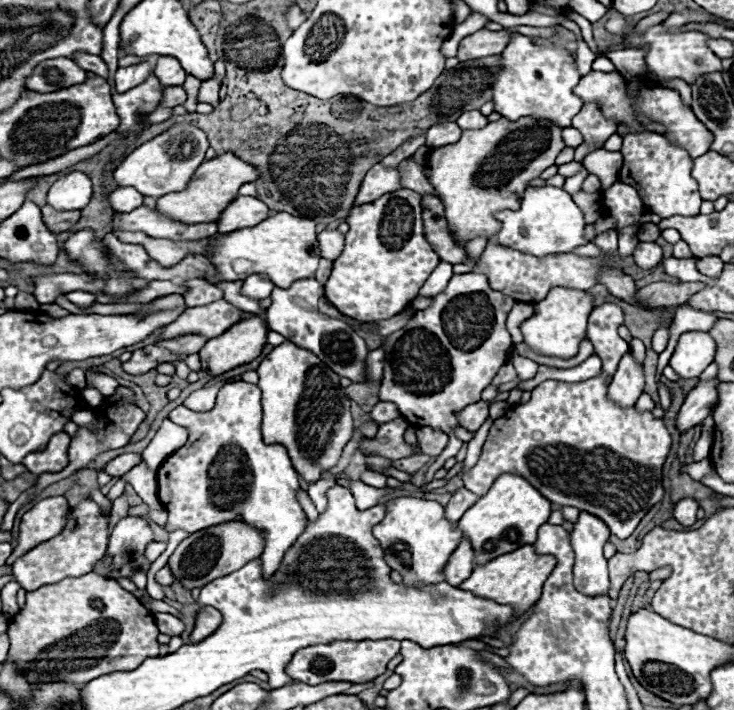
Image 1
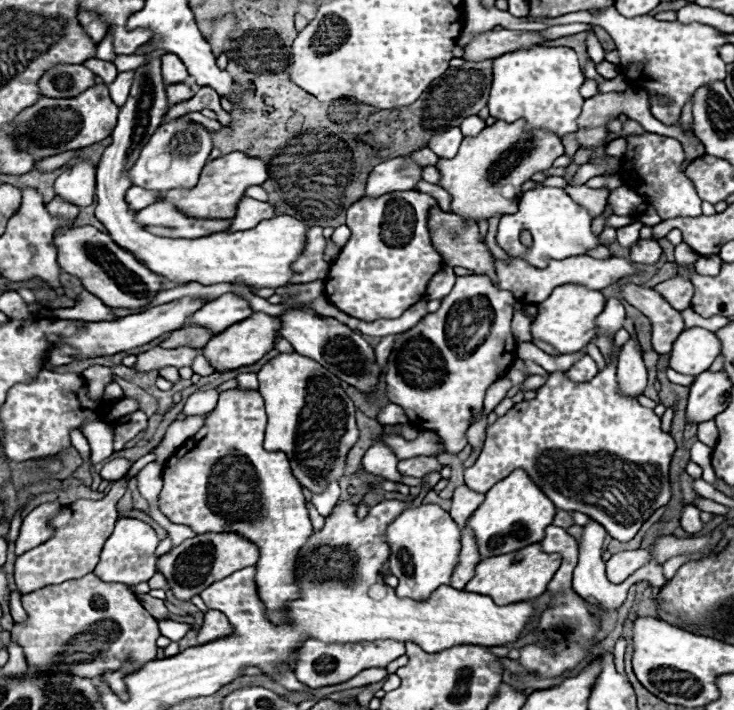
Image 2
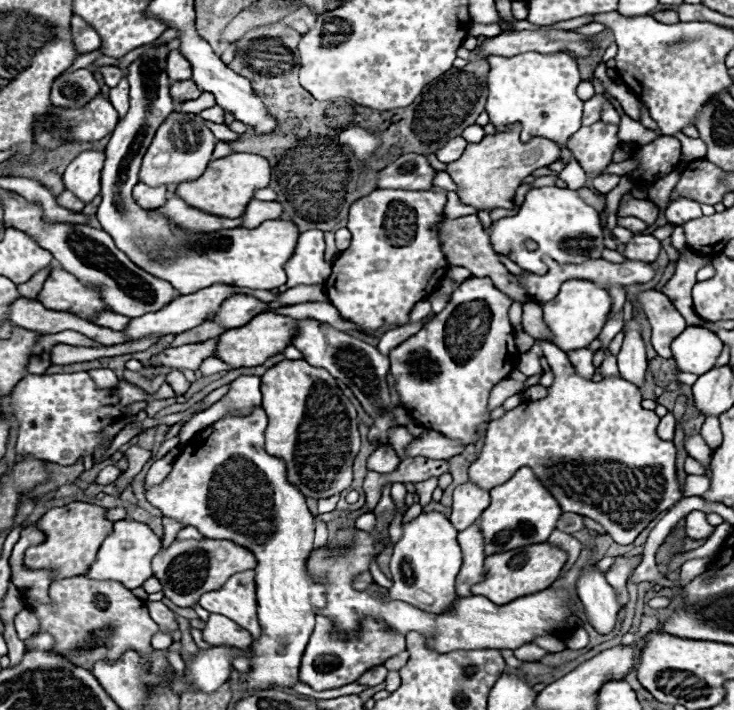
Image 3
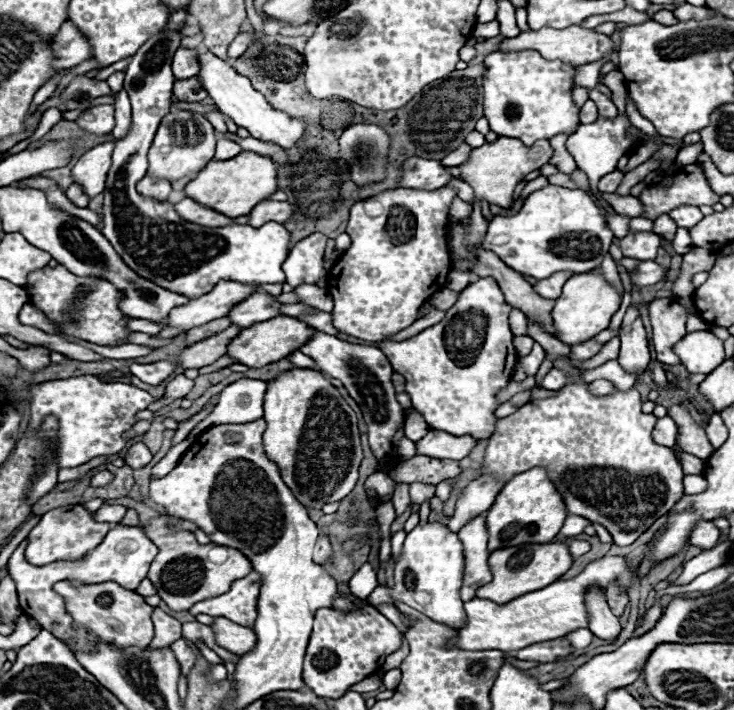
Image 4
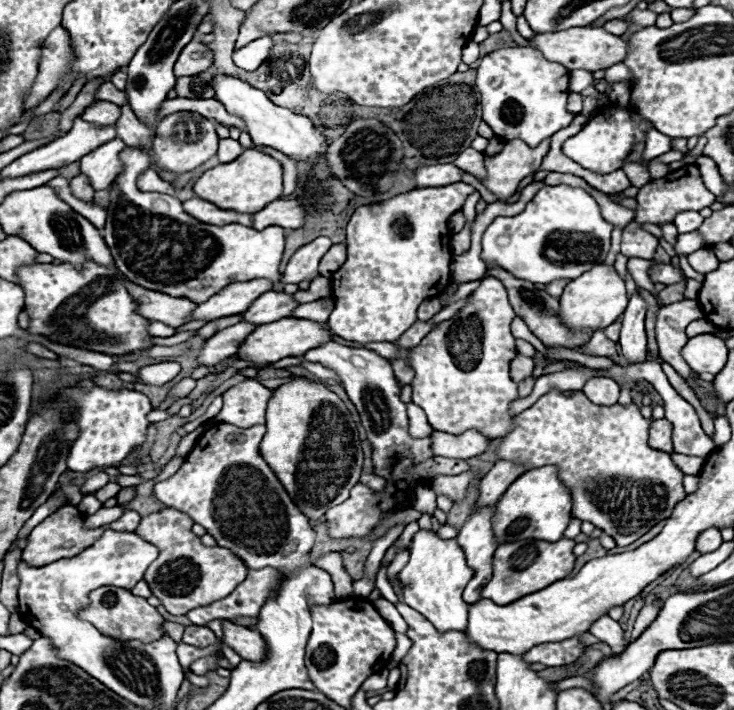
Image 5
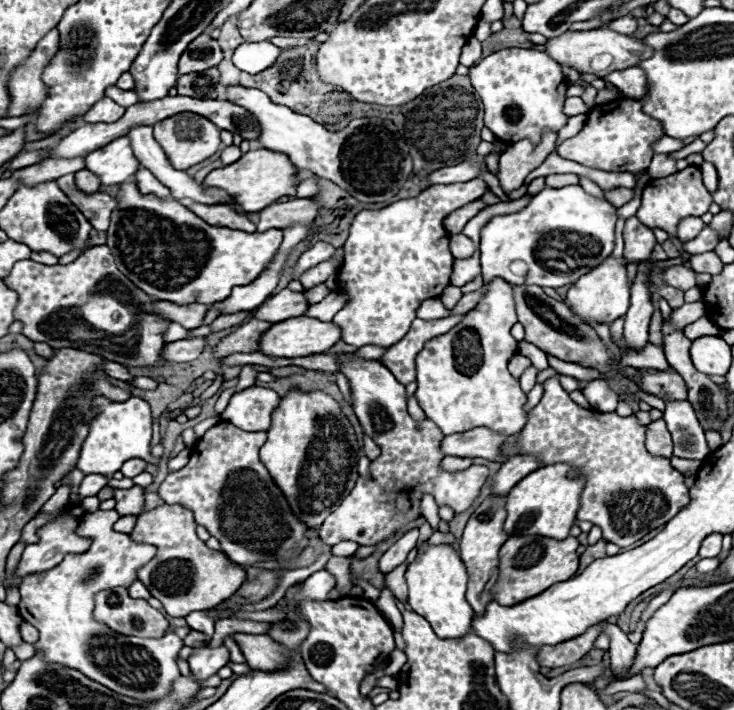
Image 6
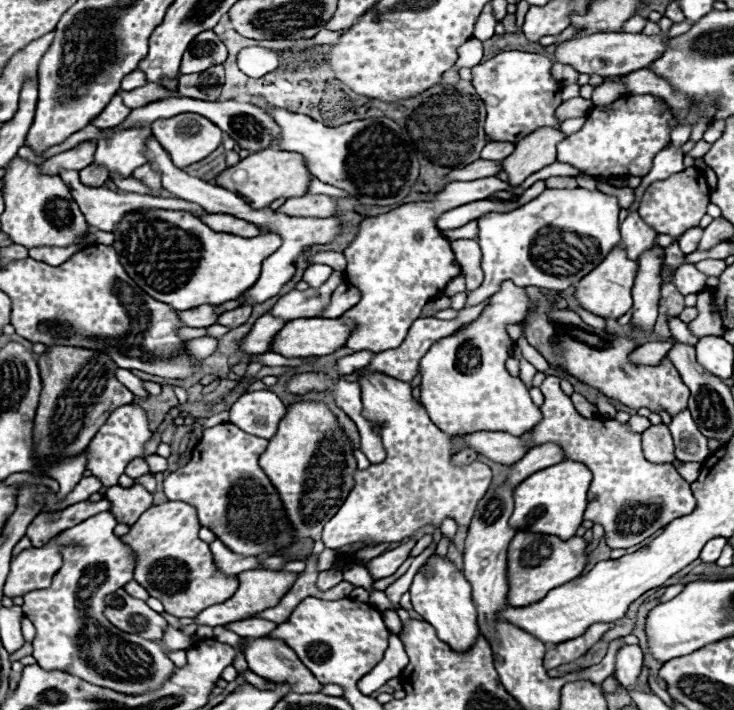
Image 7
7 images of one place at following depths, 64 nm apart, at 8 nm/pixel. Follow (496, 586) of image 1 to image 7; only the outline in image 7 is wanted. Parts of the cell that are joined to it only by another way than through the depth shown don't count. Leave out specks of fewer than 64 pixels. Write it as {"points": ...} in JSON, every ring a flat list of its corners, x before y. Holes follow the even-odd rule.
{"points":[[518,532,508,548,508,582,510,582,508,604,516,608,530,606,534,602,540,602,540,598,544,598,548,590,580,576,590,556,588,544,590,542,580,536,574,536,570,540,560,540,550,534]]}

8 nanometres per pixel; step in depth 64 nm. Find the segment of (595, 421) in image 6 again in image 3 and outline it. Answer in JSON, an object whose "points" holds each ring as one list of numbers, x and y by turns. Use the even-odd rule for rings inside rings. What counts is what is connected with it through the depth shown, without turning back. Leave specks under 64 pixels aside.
{"points":[[535,340,544,350,544,357,556,374,548,396,536,402,524,402,502,418,492,420,486,432,480,458,470,466,470,482,490,490,506,482,516,470,528,466,556,494,564,512,574,512,600,522,612,540,620,546,632,544,636,536,660,514,670,510,680,498,680,484,676,476,676,448,672,442,656,436,660,418,652,410,644,410,642,394,626,380,604,378,602,382,586,380,576,374,567,354,549,342]]}

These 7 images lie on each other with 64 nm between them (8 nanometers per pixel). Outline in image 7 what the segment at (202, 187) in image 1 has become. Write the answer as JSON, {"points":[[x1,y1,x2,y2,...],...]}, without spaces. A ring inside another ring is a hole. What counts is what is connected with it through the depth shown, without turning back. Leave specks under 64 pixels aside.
{"points":[[262,150,258,154,250,154,248,158,240,160,236,166,224,170,218,174,218,184,244,196,244,200,248,200,248,204,256,210,270,206,274,200,278,198,292,198,292,196,300,196,306,194,310,188,310,180,312,180,312,172,308,170,304,158,300,158,300,154,292,154,286,150]]}

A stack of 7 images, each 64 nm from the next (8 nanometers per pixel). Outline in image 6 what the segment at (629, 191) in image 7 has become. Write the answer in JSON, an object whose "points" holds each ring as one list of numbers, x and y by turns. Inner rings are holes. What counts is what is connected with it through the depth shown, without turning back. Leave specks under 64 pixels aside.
{"points":[[616,188,604,191,604,195,611,204,618,208,628,203,634,197,634,191,628,188]]}

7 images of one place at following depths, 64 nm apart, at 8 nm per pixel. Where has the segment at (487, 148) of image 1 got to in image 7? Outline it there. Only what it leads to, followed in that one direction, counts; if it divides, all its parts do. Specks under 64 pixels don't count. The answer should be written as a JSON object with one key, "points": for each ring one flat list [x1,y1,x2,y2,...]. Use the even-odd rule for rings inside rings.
{"points":[[544,126,534,134,528,134,516,144,516,150,504,158,504,172,510,178,510,186,522,184,530,174,550,166,556,160,556,144,566,136,558,128]]}

